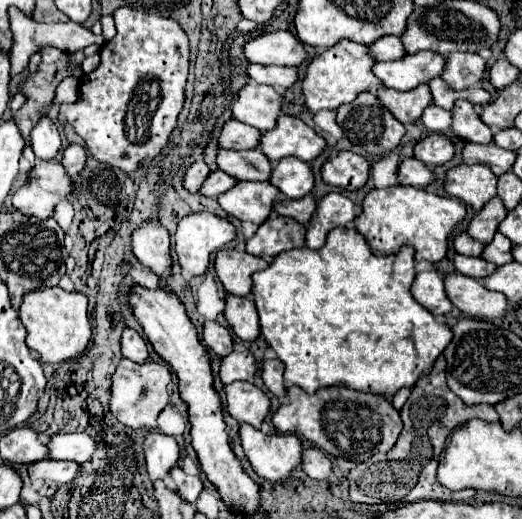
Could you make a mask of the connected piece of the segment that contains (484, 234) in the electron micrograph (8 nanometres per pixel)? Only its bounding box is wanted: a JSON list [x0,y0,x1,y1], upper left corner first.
[466,196,506,244]

